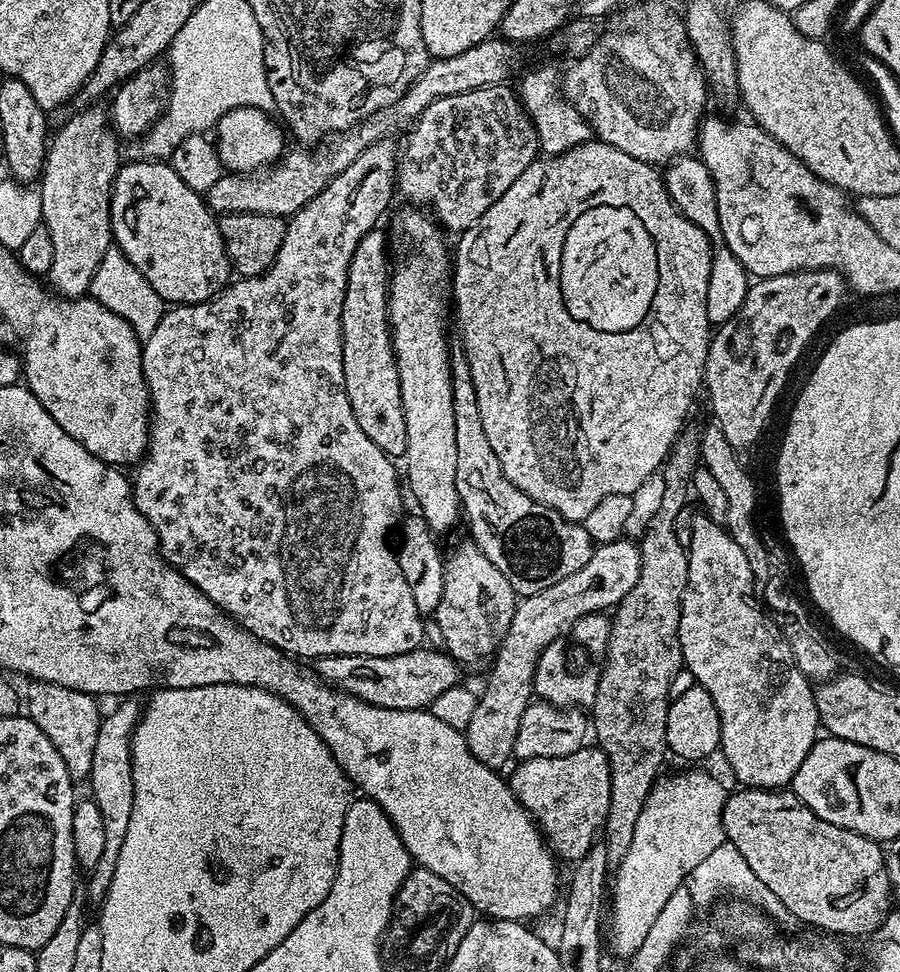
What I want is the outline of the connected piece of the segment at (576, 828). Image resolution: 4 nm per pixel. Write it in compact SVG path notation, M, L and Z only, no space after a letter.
M585 746L562 758L530 758L515 766L510 775L512 793L536 821L547 847L561 861L581 860L597 843L610 810L610 766L604 751Z

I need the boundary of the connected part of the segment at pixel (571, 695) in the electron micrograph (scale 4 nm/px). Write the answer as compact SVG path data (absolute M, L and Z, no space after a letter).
M604 614L584 616L563 636L546 646L538 658L532 684L533 693L543 703L553 704L555 708L591 709L598 694L600 671L604 668L604 655L608 649L609 623L609 617Z

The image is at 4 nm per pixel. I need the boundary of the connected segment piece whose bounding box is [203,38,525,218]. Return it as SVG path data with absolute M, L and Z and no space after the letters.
M489 38L470 50L462 50L462 54L454 54L445 60L433 59L422 75L408 87L406 94L398 98L398 102L391 108L374 114L369 120L363 120L348 132L339 133L331 142L321 143L315 150L309 151L307 147L296 146L293 152L292 149L285 151L284 155L269 167L258 168L255 172L228 172L221 175L208 191L203 193L204 203L214 214L249 212L291 218L333 178L342 174L342 170L346 170L346 166L350 166L350 162L354 162L354 158L358 158L362 150L385 139L395 124L420 116L422 110L426 110L426 106L430 106L430 102L438 98L450 98L454 94L466 94L470 90L502 84L509 79L507 76L511 72L519 73L525 67L524 48L525 45L520 42Z

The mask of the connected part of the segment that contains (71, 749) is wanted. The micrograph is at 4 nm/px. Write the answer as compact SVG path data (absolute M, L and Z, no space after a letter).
M29 679L25 684L28 685L25 686L24 692L22 688L22 696L23 699L24 696L28 699L27 716L38 726L38 730L42 730L42 734L46 734L46 738L50 738L50 742L54 742L54 750L62 754L62 762L66 762L66 770L72 775L73 781L87 781L90 766L94 762L94 742L98 742L98 730L102 719L102 711L100 712L99 706L96 705L99 704L97 697L41 680Z

